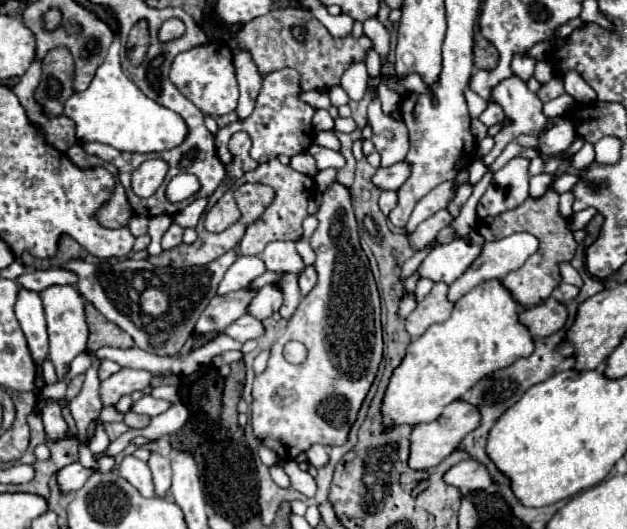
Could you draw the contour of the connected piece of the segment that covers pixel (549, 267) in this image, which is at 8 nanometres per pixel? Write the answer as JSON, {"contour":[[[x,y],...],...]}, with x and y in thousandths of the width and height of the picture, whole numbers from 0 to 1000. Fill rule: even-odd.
{"contour":[[[874,357],[874,365],[861,376],[842,372],[826,395],[797,403],[797,406],[781,410],[781,414],[762,414],[759,437],[772,452],[797,452],[797,448],[807,448],[807,444],[817,444],[817,440],[826,440],[826,437],[839,437],[839,440],[848,440],[852,448],[858,448],[858,456],[861,456],[858,474],[848,486],[842,486],[842,493],[829,509],[810,516],[801,527],[801,539],[807,543],[807,550],[833,580],[852,580],[861,569],[877,561],[877,554],[893,535],[890,497],[909,493],[915,486],[915,474],[919,474],[915,444],[903,433],[903,414],[893,410],[893,403],[890,403],[890,365],[884,365],[880,357]]]}

